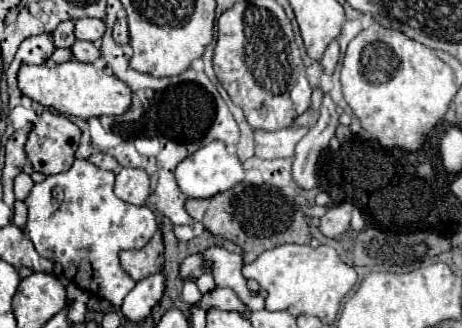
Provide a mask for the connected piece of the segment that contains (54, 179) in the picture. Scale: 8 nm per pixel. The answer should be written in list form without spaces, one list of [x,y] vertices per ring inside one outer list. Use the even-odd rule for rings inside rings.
[[[75,159],[69,171],[49,175],[33,187],[25,199],[29,219],[23,233],[33,241],[41,257],[63,265],[71,283],[119,307],[135,287],[135,281],[119,263],[119,251],[145,247],[157,229],[157,221],[149,207],[135,207],[121,201],[113,193],[113,183],[115,175],[111,171],[91,165],[87,159]]]

